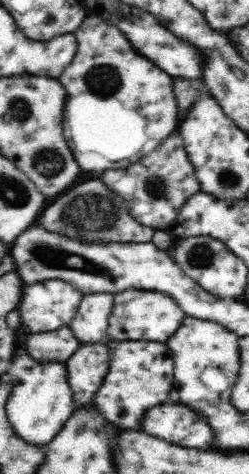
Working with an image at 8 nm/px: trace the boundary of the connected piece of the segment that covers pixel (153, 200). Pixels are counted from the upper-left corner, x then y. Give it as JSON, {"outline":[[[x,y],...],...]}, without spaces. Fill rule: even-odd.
{"outline":[[[179,130],[172,132],[156,150],[152,150],[152,154],[128,165],[128,168],[104,172],[102,180],[106,188],[114,191],[126,203],[128,213],[136,221],[155,229],[165,229],[176,220],[184,203],[201,191]]]}

